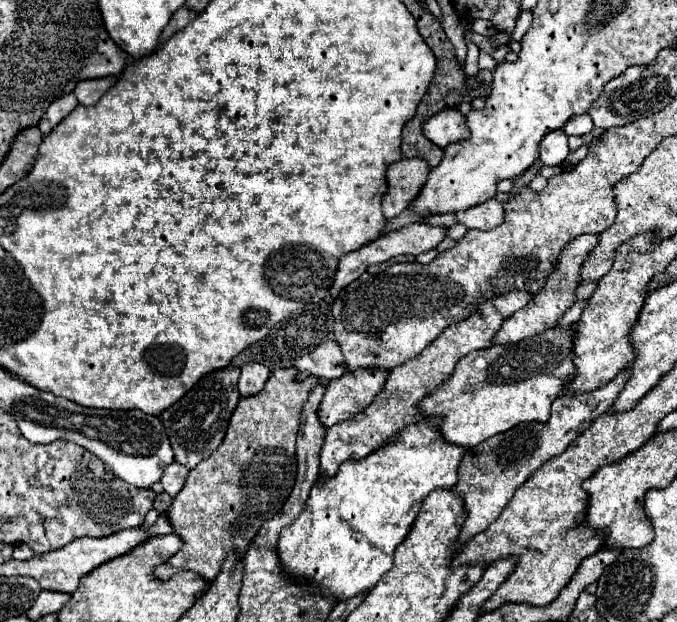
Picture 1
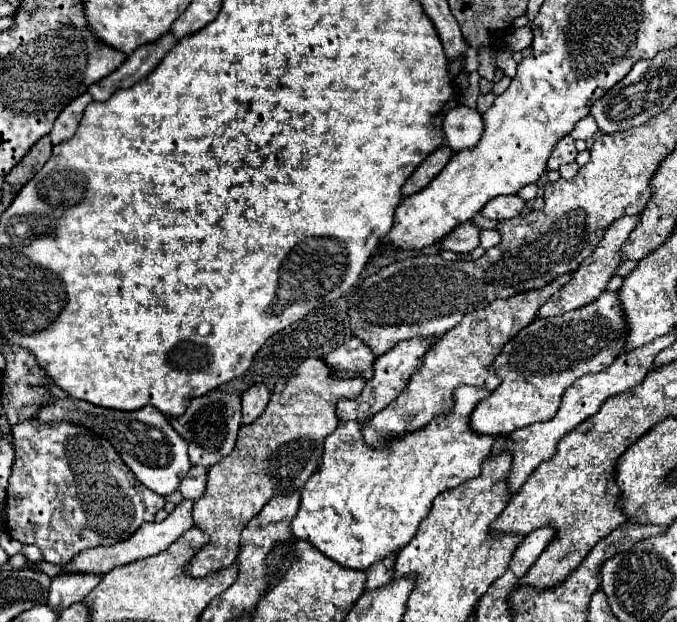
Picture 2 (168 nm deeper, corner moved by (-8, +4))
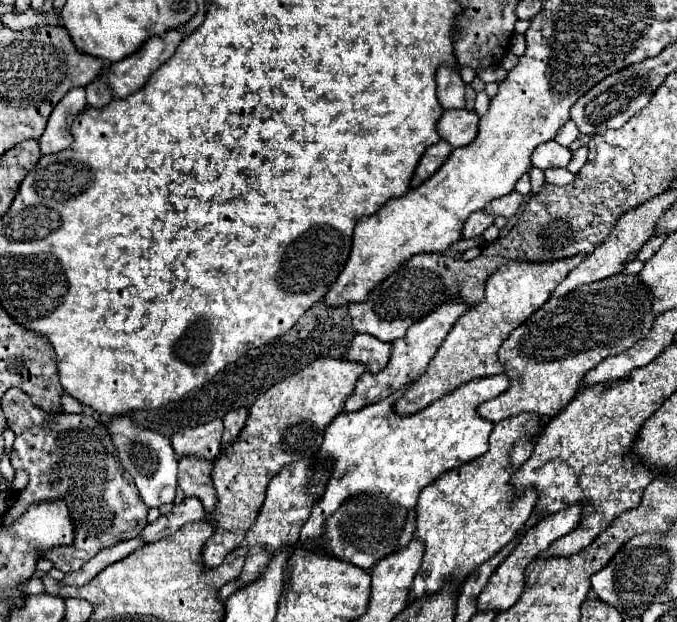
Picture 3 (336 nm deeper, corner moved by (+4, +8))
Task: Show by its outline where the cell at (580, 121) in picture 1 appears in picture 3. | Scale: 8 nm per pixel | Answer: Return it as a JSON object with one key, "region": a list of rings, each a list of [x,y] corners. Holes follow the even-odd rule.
{"region":[[[572,120],[568,124],[564,124],[564,128],[560,128],[560,132],[554,136],[554,140],[558,144],[564,144],[564,146],[570,146],[576,138],[578,138],[578,130],[576,130],[576,124]]]}

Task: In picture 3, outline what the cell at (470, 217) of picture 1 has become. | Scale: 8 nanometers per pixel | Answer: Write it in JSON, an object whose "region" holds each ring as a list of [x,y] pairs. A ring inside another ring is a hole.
{"region":[[[516,190],[508,192],[506,196],[500,196],[500,198],[494,198],[492,202],[486,204],[486,212],[492,214],[492,216],[504,216],[504,218],[512,218],[516,214],[516,210],[520,208],[524,196],[518,194]]]}

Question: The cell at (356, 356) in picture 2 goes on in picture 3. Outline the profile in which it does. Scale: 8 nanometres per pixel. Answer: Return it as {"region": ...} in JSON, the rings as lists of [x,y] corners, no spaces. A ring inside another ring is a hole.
{"region":[[[356,334],[352,340],[352,346],[348,348],[348,360],[362,362],[368,366],[370,372],[380,372],[386,368],[390,354],[392,354],[392,344],[376,340],[370,334]]]}

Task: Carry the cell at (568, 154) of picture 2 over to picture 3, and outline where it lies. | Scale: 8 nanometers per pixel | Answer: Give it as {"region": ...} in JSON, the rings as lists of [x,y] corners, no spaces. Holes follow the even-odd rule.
{"region":[[[554,140],[540,144],[534,154],[532,154],[532,166],[540,168],[540,170],[548,170],[548,168],[566,168],[568,162],[572,158],[570,148],[564,148],[560,144],[556,144]]]}

